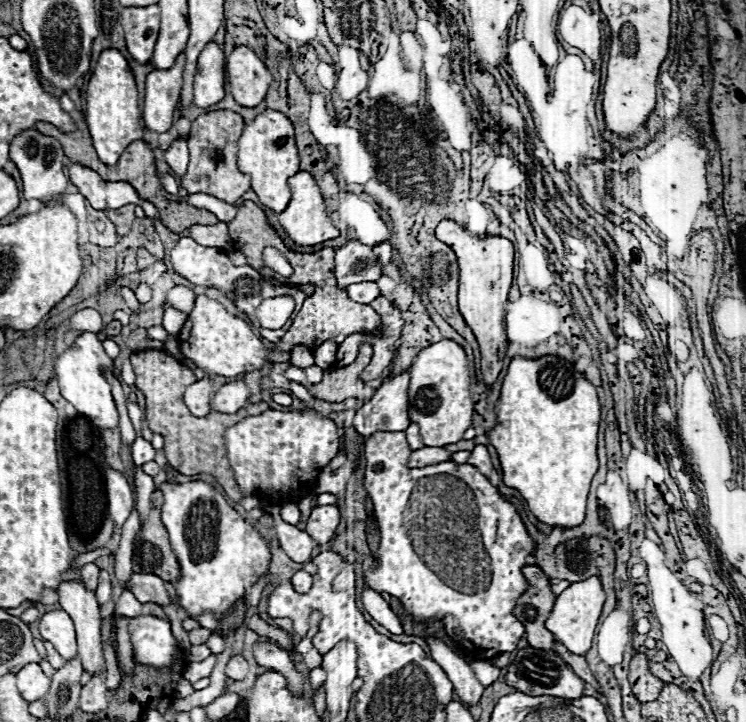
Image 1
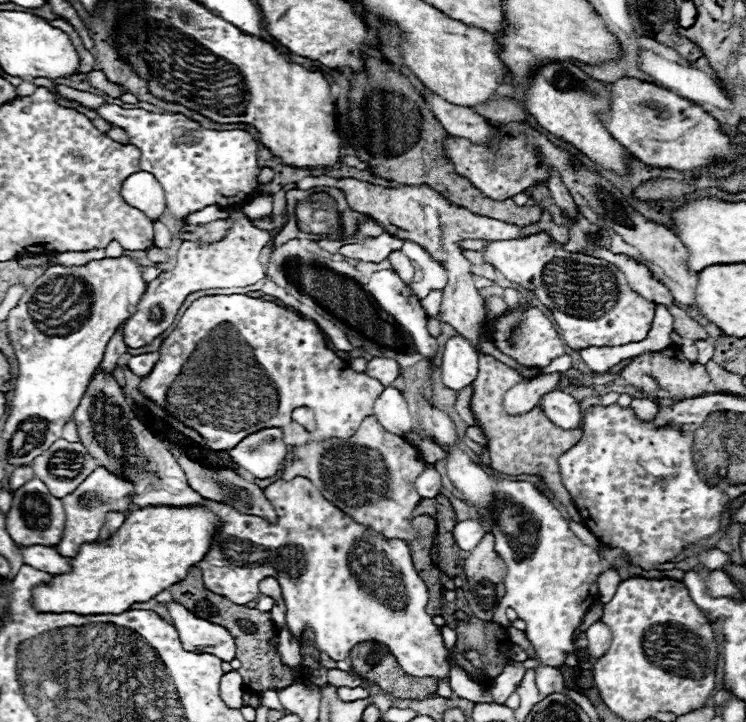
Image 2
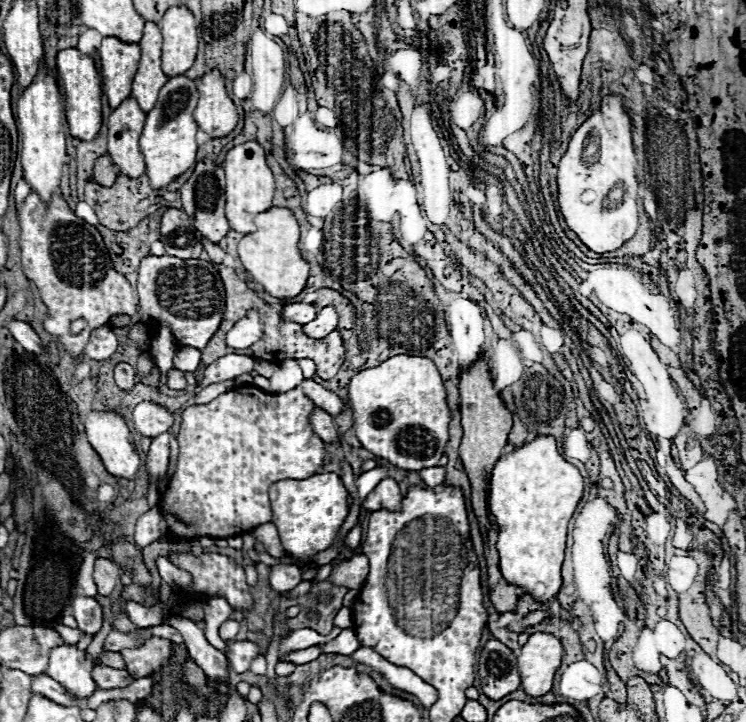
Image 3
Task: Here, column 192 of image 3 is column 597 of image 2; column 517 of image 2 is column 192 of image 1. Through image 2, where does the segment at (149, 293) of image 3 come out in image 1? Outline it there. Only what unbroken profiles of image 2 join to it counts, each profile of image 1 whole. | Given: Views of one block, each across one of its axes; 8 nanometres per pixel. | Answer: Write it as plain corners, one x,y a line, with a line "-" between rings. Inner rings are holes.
180,238
180,240
176,242
176,246
172,248
172,252
170,252
170,260
172,260
174,270
176,270
180,276
184,276
186,280
190,280
190,282
196,284
196,286
216,286
216,288
220,288
230,300
234,300
236,308
242,310
242,312
246,312
246,314
250,314
254,308
258,308
264,298
274,298
274,296
282,296
282,294
294,296
294,298
296,298
296,306
292,316
288,318
288,322
286,322
282,328
278,328
278,330
268,330
268,328
262,328
262,330
260,330
260,334
262,334
266,340
274,342
274,344
288,332
292,320
294,320
306,299
306,294
304,294
302,290
292,288
292,286
286,286
286,284
274,284
274,282
270,282
268,278
260,276
260,272
258,272
256,268
250,268
248,264
244,264
244,266
234,266
232,260
226,256
226,250
200,246
200,244
196,244
192,238

